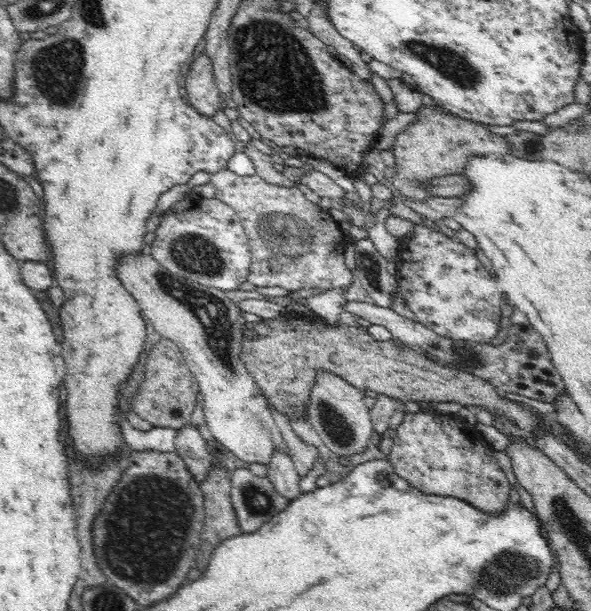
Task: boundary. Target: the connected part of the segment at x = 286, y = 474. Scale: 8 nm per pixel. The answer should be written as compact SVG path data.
M283 452L275 453L267 462L268 474L265 476L271 480L279 495L292 499L299 493L301 475L295 472L295 465L291 455Z

